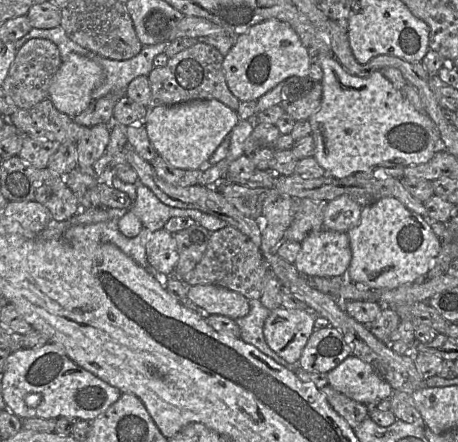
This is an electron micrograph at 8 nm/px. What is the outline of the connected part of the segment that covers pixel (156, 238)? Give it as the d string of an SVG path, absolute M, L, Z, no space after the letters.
M165 228L150 234L146 243L146 255L149 263L165 275L173 275L179 254L174 234Z

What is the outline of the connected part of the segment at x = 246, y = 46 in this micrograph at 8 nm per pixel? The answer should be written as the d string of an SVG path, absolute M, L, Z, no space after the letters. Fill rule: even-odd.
M268 19L235 37L234 45L224 56L222 69L226 84L235 97L242 102L256 101L288 78L308 79L311 59L312 54L302 44L298 34L287 23L277 19Z

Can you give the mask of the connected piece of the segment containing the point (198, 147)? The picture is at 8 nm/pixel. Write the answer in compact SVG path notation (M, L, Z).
M193 100L173 106L157 106L145 122L148 137L161 157L180 169L200 169L225 137L239 123L236 111L218 100Z

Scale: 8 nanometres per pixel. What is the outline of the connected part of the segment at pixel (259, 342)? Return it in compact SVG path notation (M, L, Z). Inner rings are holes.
M259 299L249 300L249 303L249 313L235 320L240 329L240 339L256 347L261 353L274 360L277 364L294 372L296 366L289 365L277 356L265 341L263 327L271 311L264 307Z

